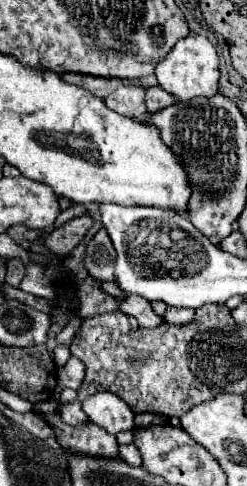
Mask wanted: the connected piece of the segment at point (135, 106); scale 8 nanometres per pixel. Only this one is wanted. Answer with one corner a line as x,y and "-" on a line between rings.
124,84
116,92
112,92
106,100
106,106
122,116
130,116
136,120
146,118
146,102
144,102
144,88
138,84

